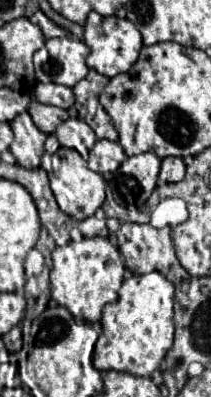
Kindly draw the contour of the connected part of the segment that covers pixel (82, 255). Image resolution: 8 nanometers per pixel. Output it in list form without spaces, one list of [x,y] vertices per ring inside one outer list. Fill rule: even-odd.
[[[83,237],[81,241],[71,241],[65,247],[55,247],[51,265],[51,295],[53,299],[71,311],[73,317],[97,323],[101,321],[101,311],[107,303],[117,299],[117,291],[123,283],[123,257],[119,249],[105,237]]]

